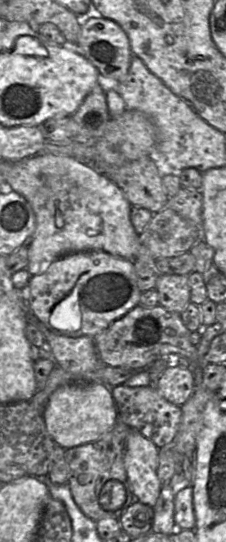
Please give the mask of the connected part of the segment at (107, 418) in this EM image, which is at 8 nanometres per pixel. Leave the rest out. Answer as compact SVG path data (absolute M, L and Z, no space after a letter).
M76 382L62 385L50 395L42 417L53 441L68 449L101 439L118 421L118 410L108 384Z

